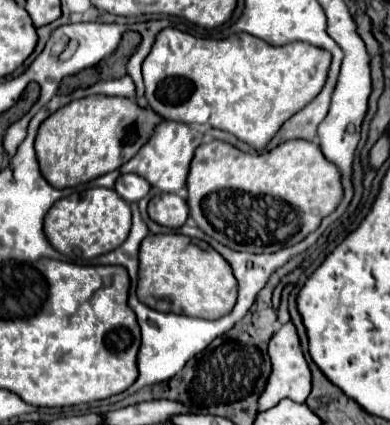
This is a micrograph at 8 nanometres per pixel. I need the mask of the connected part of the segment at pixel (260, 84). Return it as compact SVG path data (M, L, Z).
M165 28L159 32L151 54L143 62L145 98L149 106L165 120L185 124L209 124L213 128L235 134L239 140L247 142L255 150L263 150L283 126L283 122L305 108L321 92L327 80L329 66L331 54L327 50L303 42L273 46L245 32L233 34L225 40L211 40L195 38L177 28Z

